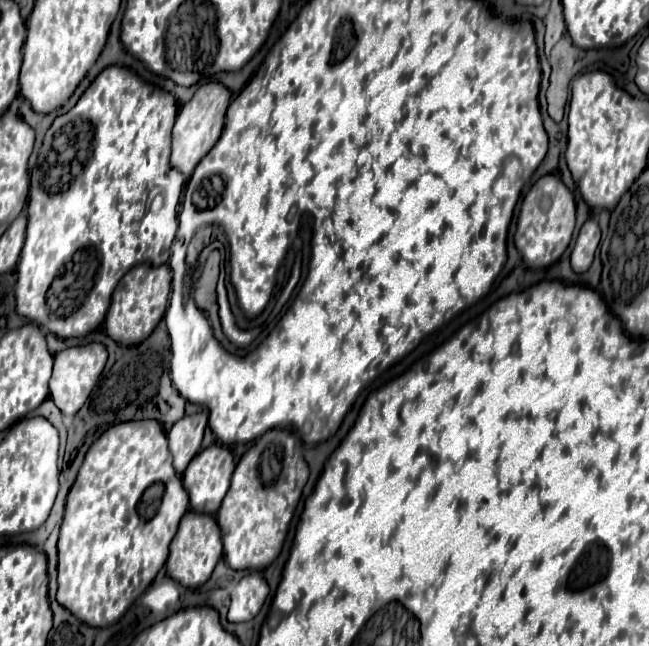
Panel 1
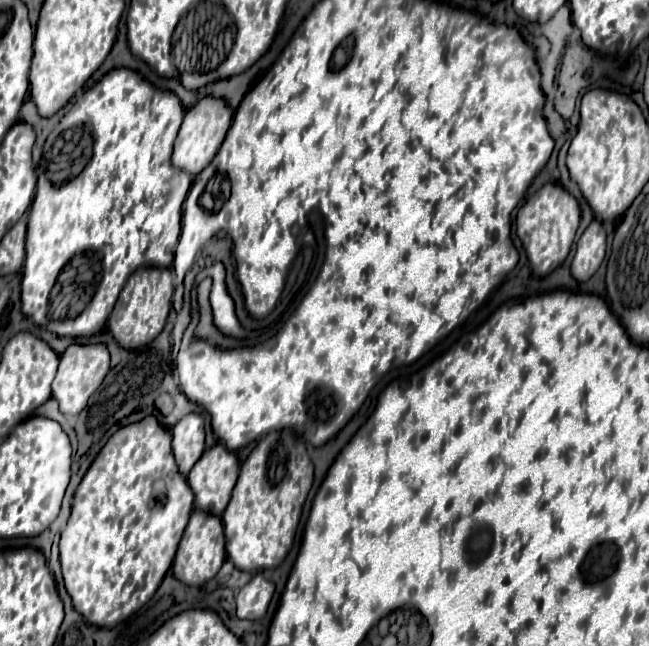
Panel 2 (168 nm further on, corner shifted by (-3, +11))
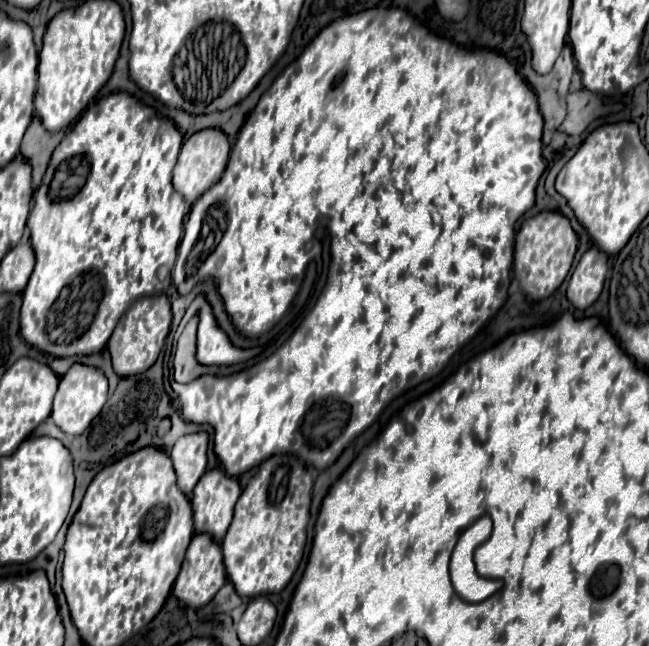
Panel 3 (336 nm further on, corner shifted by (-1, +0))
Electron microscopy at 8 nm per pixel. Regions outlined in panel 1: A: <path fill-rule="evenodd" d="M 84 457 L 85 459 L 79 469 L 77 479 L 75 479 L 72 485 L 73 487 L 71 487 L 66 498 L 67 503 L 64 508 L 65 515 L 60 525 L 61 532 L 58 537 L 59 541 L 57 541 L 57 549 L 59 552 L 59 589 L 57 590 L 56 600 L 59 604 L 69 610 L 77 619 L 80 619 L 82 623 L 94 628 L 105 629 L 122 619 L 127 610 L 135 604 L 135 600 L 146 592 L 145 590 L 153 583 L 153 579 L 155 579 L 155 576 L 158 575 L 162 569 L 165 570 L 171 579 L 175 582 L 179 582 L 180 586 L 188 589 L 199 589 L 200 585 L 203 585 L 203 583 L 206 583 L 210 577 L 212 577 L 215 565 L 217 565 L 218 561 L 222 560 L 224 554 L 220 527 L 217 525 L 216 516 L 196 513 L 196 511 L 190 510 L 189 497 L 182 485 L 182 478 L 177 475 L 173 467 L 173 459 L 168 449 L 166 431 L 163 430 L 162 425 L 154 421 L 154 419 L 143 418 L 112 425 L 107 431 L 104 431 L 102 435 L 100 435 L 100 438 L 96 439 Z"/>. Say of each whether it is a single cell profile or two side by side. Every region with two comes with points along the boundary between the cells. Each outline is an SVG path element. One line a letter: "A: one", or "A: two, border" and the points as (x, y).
A: two, border (189, 510), (180, 519), (174, 537), (169, 543), (169, 552), (163, 566), (164, 568)

